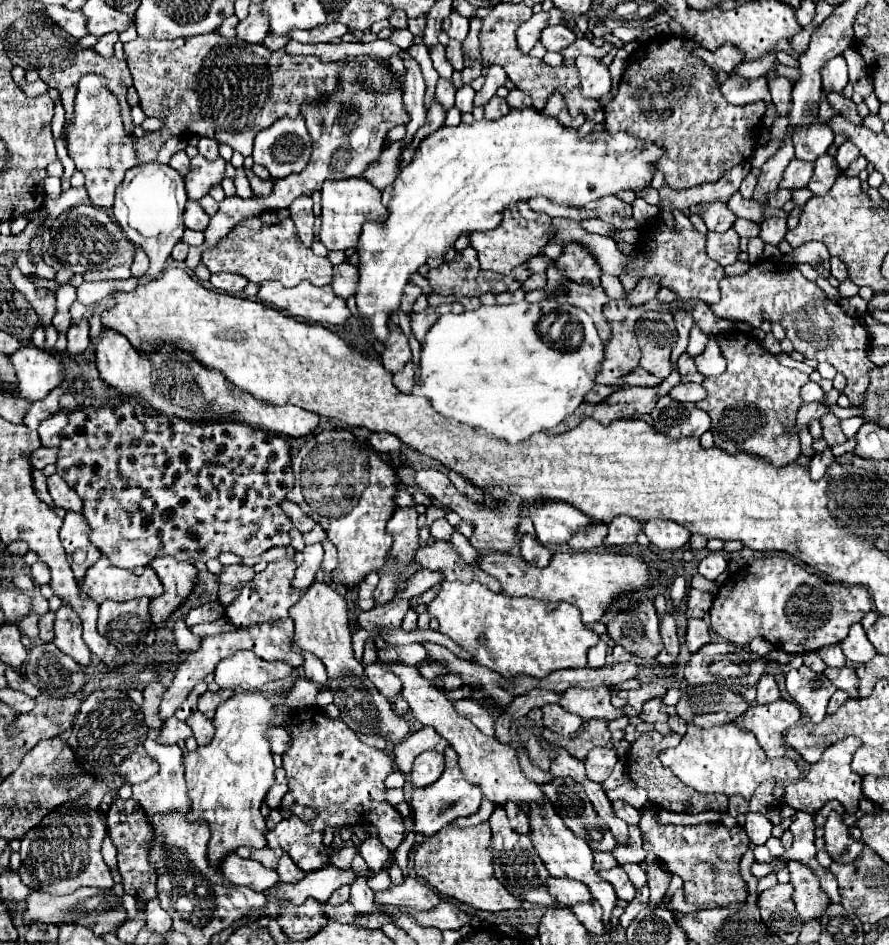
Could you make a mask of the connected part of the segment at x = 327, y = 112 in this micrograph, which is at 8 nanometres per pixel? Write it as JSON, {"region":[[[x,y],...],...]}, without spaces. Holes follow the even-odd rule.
{"region":[[[363,55],[353,59],[341,59],[343,73],[339,73],[339,93],[335,97],[327,97],[327,101],[305,101],[301,115],[305,117],[307,131],[313,139],[313,153],[311,163],[307,169],[299,175],[291,175],[287,179],[275,179],[273,191],[267,197],[251,197],[251,199],[239,199],[239,197],[227,197],[219,211],[211,217],[211,227],[205,231],[205,243],[199,247],[191,247],[189,257],[185,259],[185,265],[191,265],[189,269],[195,269],[195,265],[201,259],[201,253],[211,249],[221,237],[225,237],[231,229],[241,225],[247,217],[259,217],[267,211],[277,209],[289,209],[289,205],[301,197],[301,195],[313,195],[315,191],[321,191],[323,181],[339,181],[349,177],[361,177],[361,173],[381,155],[381,147],[385,141],[387,131],[391,131],[397,125],[407,125],[409,113],[401,99],[401,85],[395,81],[395,77],[387,77],[387,89],[383,93],[375,93],[375,89],[367,89],[363,81],[359,81],[359,65],[363,61],[379,61],[381,57],[375,55]],[[225,231],[225,235],[223,235]]]}

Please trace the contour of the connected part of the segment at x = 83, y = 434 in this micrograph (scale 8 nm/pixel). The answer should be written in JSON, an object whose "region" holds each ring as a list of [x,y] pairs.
{"region":[[[125,401],[117,407],[103,405],[103,407],[77,407],[67,409],[67,429],[63,429],[63,441],[59,445],[59,457],[57,457],[57,473],[71,485],[71,489],[77,491],[77,495],[83,499],[83,517],[91,527],[91,543],[117,567],[129,569],[135,575],[141,575],[143,569],[149,567],[149,563],[155,557],[175,557],[177,561],[203,561],[207,563],[213,557],[219,557],[221,553],[235,553],[239,557],[253,557],[261,555],[263,551],[271,547],[289,547],[291,537],[289,531],[293,529],[291,519],[281,509],[281,501],[285,499],[287,491],[293,487],[293,469],[291,469],[291,457],[289,457],[289,443],[285,437],[279,437],[275,433],[267,433],[263,429],[255,429],[251,425],[239,423],[239,421],[217,421],[217,423],[199,423],[191,425],[191,421],[179,421],[179,417],[159,417],[159,413],[147,413],[139,403]]]}

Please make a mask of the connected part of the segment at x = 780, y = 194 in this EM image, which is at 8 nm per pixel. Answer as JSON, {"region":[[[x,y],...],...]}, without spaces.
{"region":[[[777,189],[775,193],[769,193],[769,195],[767,195],[767,203],[769,203],[771,207],[781,209],[787,201],[791,201],[791,197],[793,197],[793,189]]]}

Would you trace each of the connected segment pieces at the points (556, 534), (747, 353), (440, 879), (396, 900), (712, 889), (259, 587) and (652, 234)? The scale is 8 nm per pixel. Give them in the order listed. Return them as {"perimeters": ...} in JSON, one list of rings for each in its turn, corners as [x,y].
{"perimeters":[[[[543,501],[543,505],[529,509],[529,517],[535,525],[537,539],[543,545],[565,543],[575,531],[585,529],[591,523],[585,513],[579,513],[579,509],[565,501]]],[[[729,333],[729,335],[719,335],[719,347],[721,355],[727,359],[727,369],[719,377],[705,377],[703,387],[707,389],[707,397],[697,403],[699,409],[707,411],[711,417],[711,433],[715,437],[715,447],[725,449],[727,453],[753,453],[763,457],[765,461],[773,465],[789,465],[801,455],[799,447],[799,437],[795,433],[787,433],[787,417],[795,417],[795,409],[803,405],[799,397],[801,385],[809,381],[809,377],[797,369],[781,365],[775,355],[767,353],[759,341],[755,341],[747,333]]],[[[481,823],[467,829],[443,827],[433,837],[427,837],[415,851],[415,873],[433,885],[441,895],[453,897],[473,909],[481,911],[507,911],[519,909],[521,901],[507,893],[507,889],[493,877],[493,853],[489,849],[491,829]]],[[[407,877],[403,885],[393,885],[389,891],[375,893],[375,901],[387,905],[401,905],[415,911],[427,911],[427,909],[435,909],[441,897],[437,895],[435,889],[427,887],[423,881],[415,877]]],[[[649,801],[641,809],[639,829],[643,831],[645,851],[653,851],[663,865],[683,879],[685,901],[693,905],[725,907],[731,903],[743,903],[747,899],[745,881],[739,875],[739,861],[749,847],[749,837],[741,827],[727,829],[721,823],[705,823],[693,827],[679,825],[661,825],[655,821],[653,803]]],[[[285,557],[283,561],[269,563],[265,571],[257,573],[251,583],[247,583],[241,589],[241,595],[225,609],[227,619],[237,627],[249,627],[251,623],[265,623],[265,621],[275,621],[275,619],[287,619],[291,605],[299,601],[303,595],[299,589],[291,587],[291,579],[295,575],[295,561],[291,557]]],[[[673,211],[675,215],[675,231],[671,231],[663,221],[657,221],[657,229],[645,231],[645,243],[639,245],[639,251],[631,257],[627,273],[637,273],[641,277],[661,277],[663,287],[671,287],[679,299],[699,299],[707,305],[719,301],[719,281],[725,277],[723,267],[707,257],[705,253],[705,235],[699,233],[691,221],[681,213]]]]}

